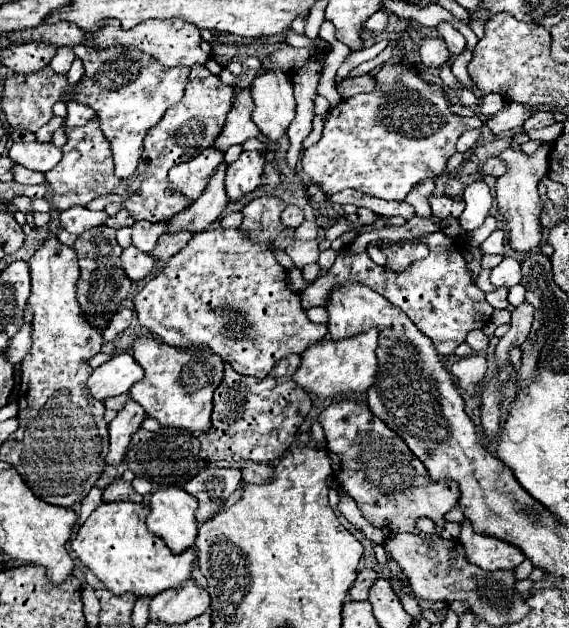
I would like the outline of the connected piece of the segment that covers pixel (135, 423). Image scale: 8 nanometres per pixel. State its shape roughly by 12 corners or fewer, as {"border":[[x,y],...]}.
{"border":[[130,400],[110,422],[106,464],[124,460],[148,414]]}

